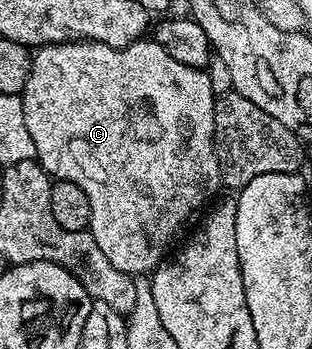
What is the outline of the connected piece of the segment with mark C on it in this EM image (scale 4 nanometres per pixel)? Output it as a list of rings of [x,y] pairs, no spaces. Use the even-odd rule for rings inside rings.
[[[142,37],[126,47],[112,47],[102,43],[52,43],[46,47],[36,48],[29,61],[27,85],[20,93],[23,101],[23,118],[27,120],[27,130],[31,133],[31,141],[35,141],[36,162],[54,180],[71,181],[87,193],[87,201],[91,201],[91,221],[88,232],[95,237],[99,249],[115,269],[130,277],[141,277],[152,272],[166,258],[170,250],[169,242],[177,235],[177,230],[216,193],[222,190],[221,169],[216,159],[213,146],[213,130],[215,117],[213,110],[217,100],[211,89],[211,81],[205,69],[183,65],[183,61],[175,61],[167,49],[154,43],[152,38]]]

